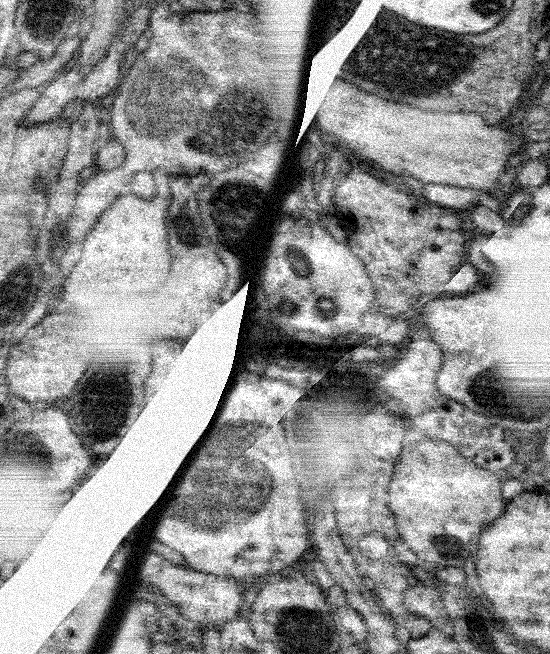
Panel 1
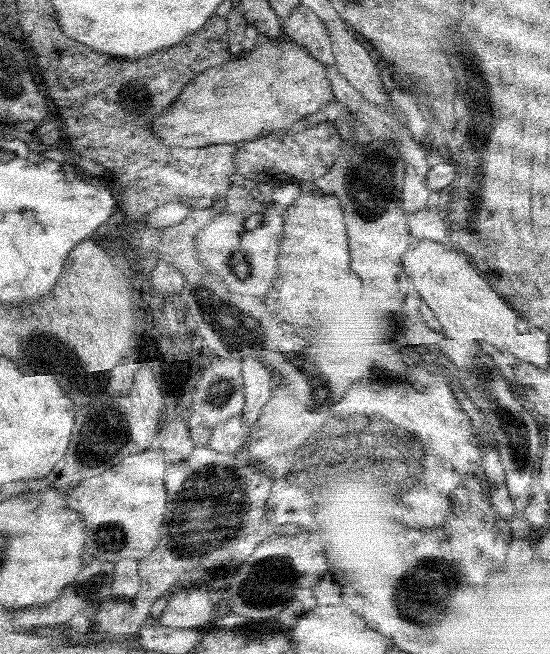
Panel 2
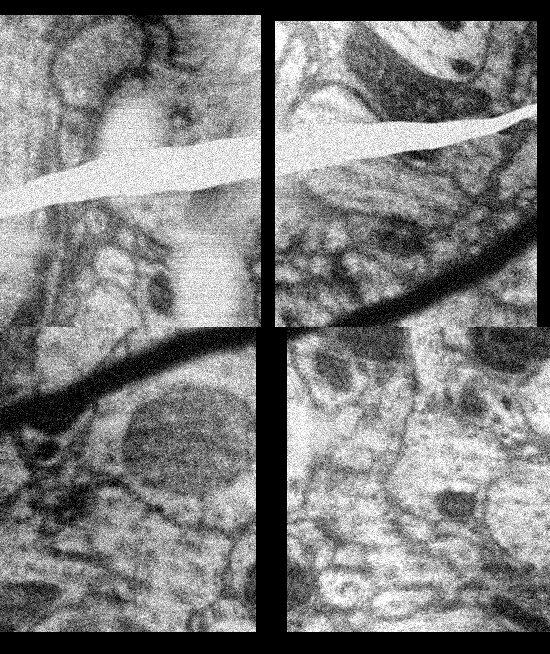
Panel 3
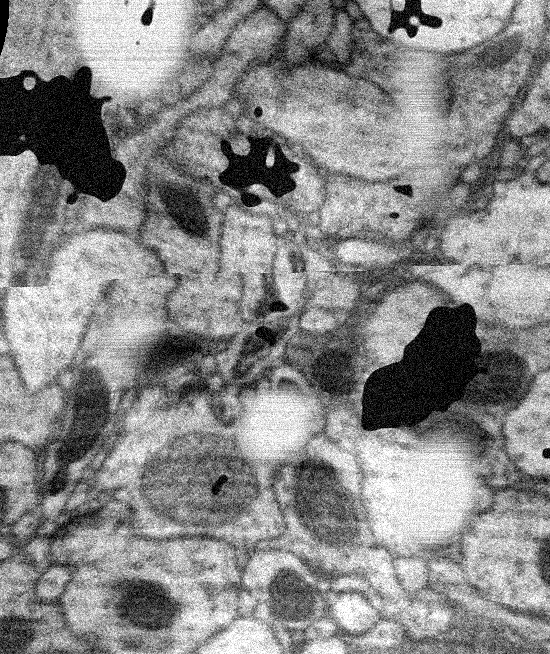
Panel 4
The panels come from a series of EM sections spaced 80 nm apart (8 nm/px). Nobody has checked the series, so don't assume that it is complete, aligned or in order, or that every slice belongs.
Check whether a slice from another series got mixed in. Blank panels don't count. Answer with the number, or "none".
none

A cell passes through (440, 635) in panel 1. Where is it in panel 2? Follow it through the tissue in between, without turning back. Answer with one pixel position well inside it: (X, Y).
(154, 637)

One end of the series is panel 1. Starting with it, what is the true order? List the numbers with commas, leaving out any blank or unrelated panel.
1, 3, 4, 2

